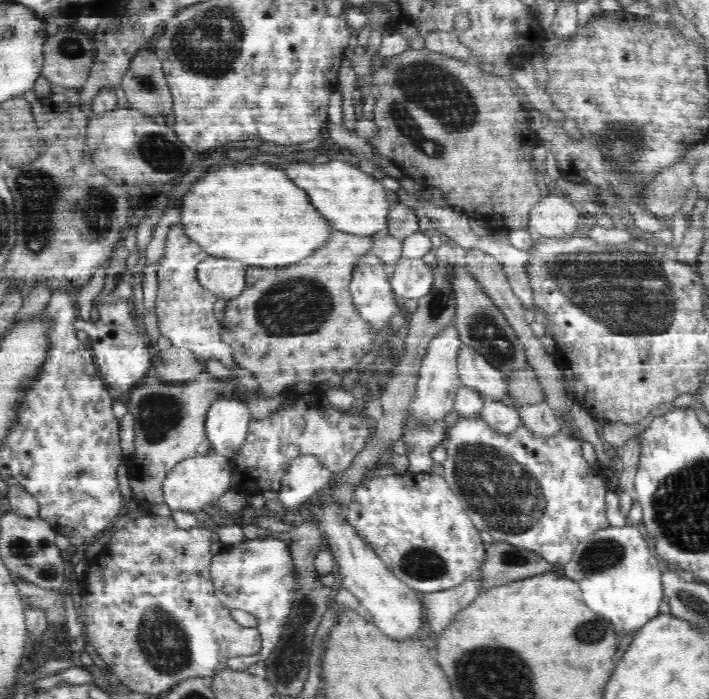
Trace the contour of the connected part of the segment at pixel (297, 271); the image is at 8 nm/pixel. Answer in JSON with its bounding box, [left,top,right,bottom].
[219,230,374,398]

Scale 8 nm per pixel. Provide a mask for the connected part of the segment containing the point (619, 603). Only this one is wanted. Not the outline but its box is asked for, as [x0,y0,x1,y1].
[564,526,666,640]

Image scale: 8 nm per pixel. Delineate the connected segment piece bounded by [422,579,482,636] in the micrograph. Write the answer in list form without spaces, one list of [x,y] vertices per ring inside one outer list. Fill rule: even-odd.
[[[482,579],[465,580],[462,584],[446,590],[424,593],[423,614],[436,636],[450,624],[456,612],[466,608],[476,598],[480,586],[482,586]]]

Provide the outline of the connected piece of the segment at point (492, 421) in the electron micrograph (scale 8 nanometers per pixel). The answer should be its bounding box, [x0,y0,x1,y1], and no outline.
[478,401,522,434]

